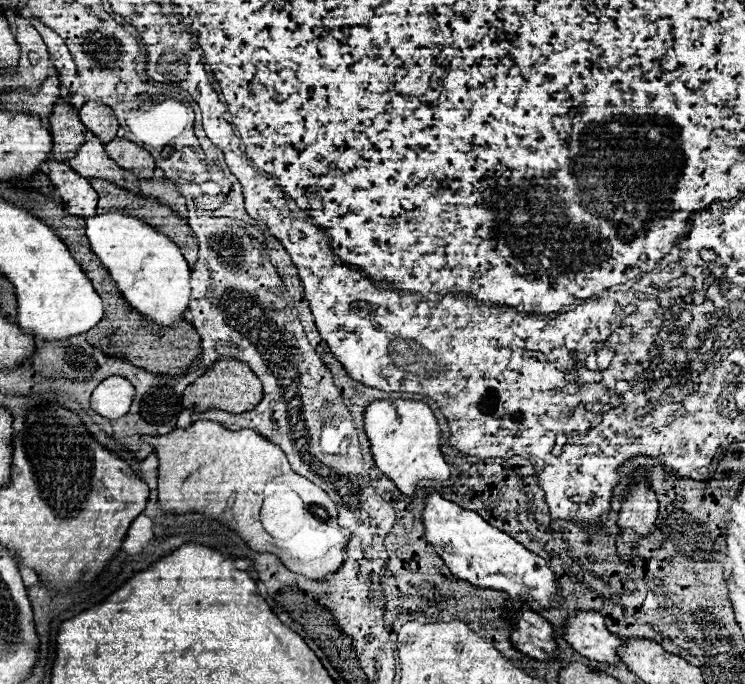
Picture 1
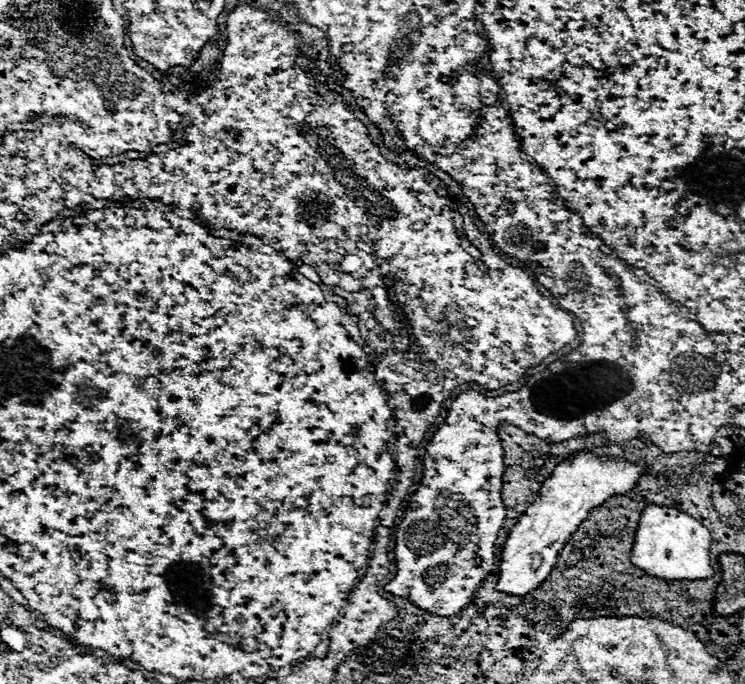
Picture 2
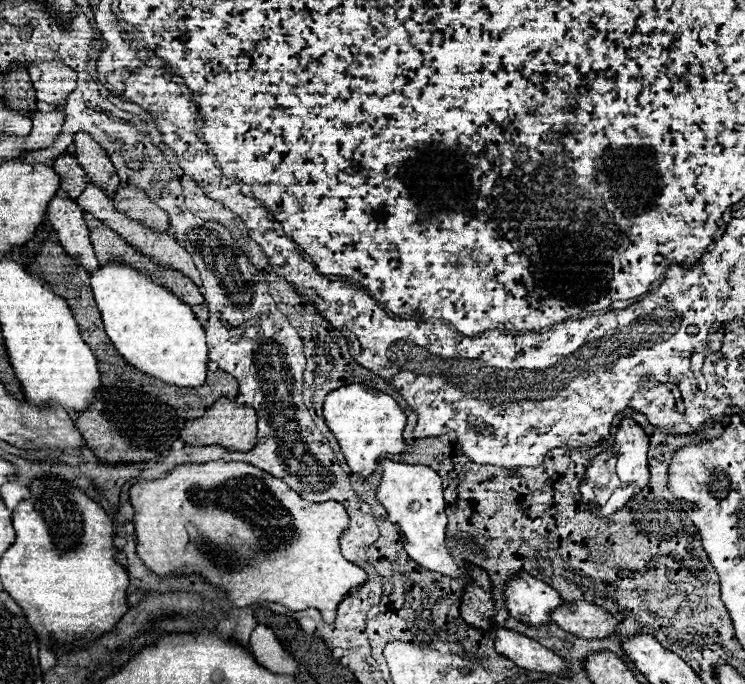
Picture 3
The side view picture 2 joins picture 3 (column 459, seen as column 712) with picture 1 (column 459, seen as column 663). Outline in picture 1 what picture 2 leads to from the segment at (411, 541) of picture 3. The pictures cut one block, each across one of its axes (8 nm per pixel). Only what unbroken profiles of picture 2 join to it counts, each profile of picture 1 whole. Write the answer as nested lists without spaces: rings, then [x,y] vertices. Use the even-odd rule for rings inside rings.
[[[430,490],[424,508],[424,526],[426,540],[436,548],[436,552],[448,564],[450,572],[456,578],[468,580],[470,584],[480,588],[506,592],[512,600],[518,600],[518,596],[528,594],[546,610],[558,606],[560,588],[556,582],[556,574],[548,568],[546,560],[536,556],[534,552],[528,552],[506,532],[490,526],[476,512],[464,510],[458,504],[444,500],[438,492]]]

